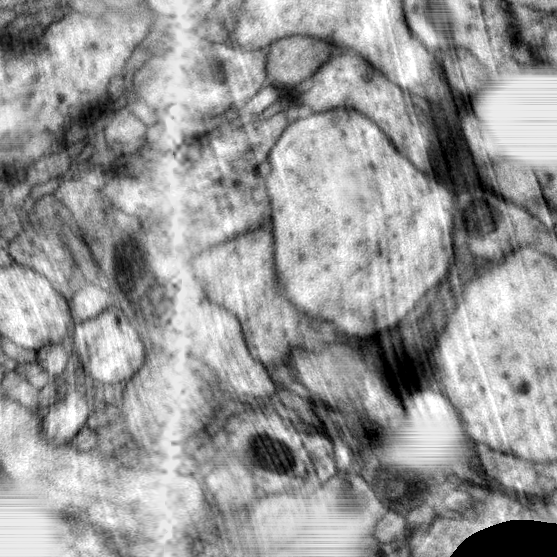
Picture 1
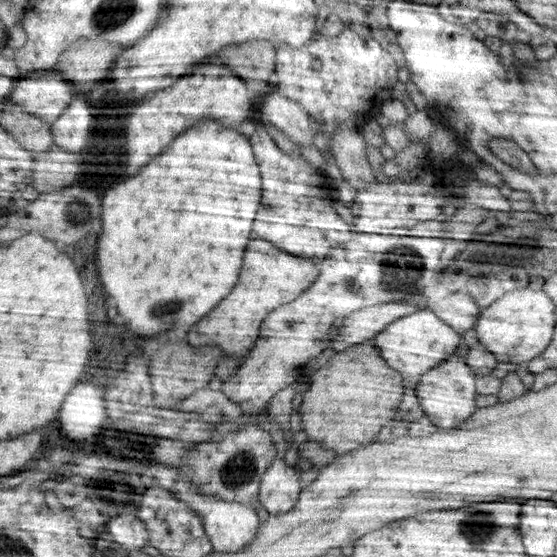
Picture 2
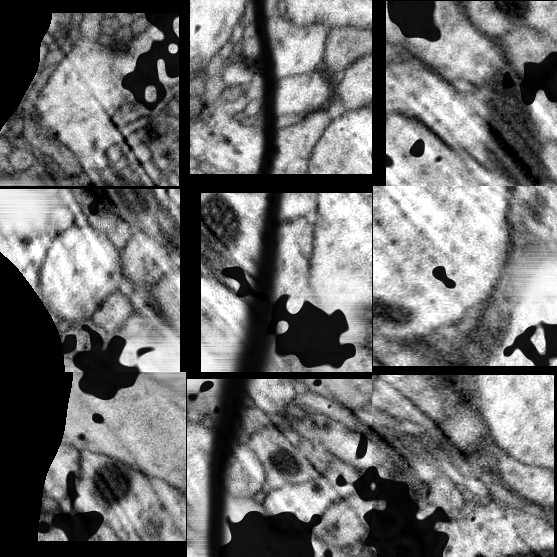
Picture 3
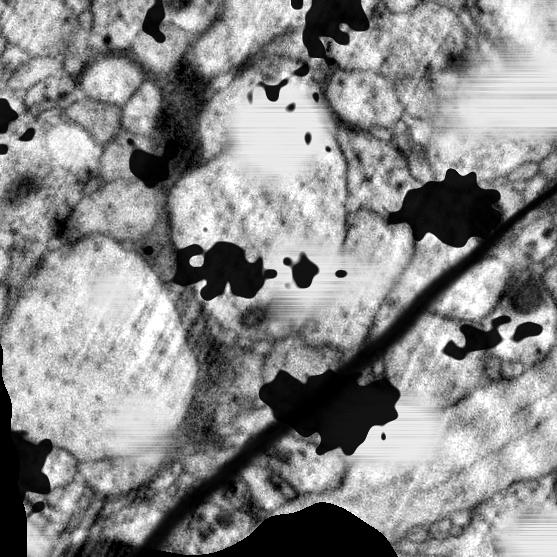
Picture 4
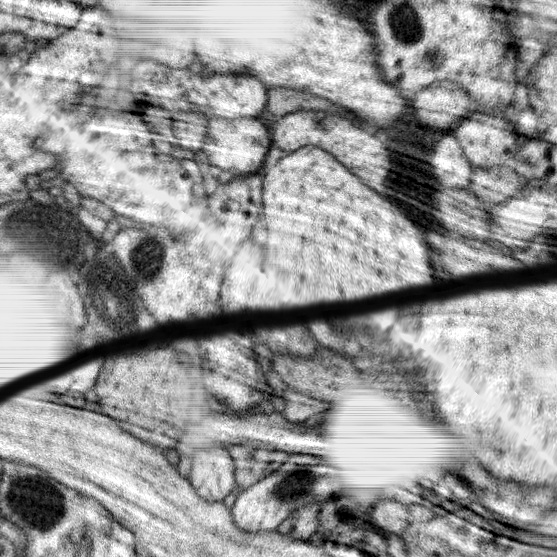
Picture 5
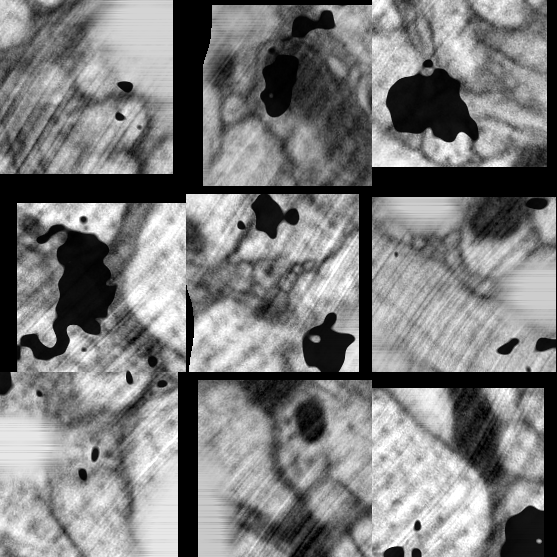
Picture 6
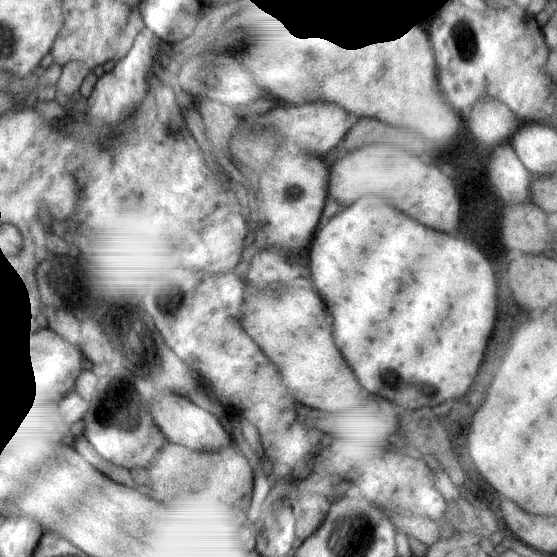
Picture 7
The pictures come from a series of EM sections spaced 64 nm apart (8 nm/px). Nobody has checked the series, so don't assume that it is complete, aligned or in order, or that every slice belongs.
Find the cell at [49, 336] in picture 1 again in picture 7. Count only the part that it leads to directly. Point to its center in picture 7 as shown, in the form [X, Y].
[43, 372]

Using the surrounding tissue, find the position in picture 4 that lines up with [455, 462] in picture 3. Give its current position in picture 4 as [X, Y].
[201, 459]

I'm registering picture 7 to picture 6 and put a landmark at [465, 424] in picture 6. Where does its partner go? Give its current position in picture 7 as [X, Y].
[472, 213]

